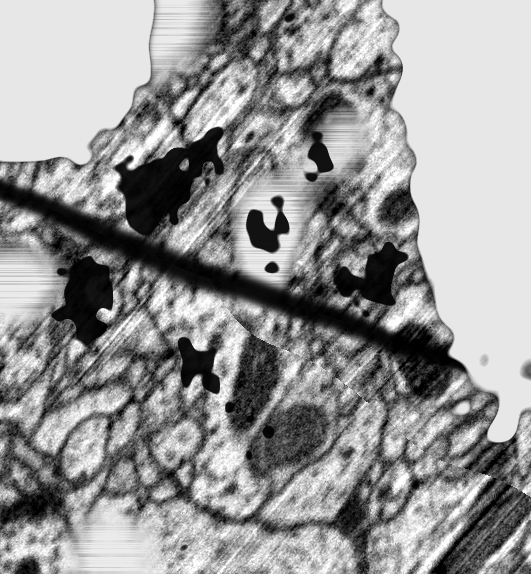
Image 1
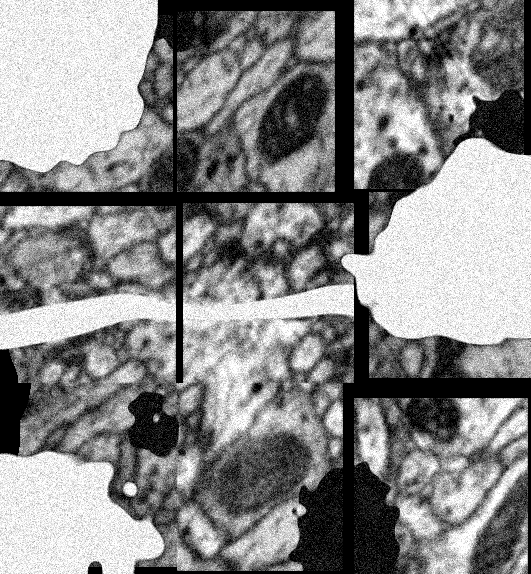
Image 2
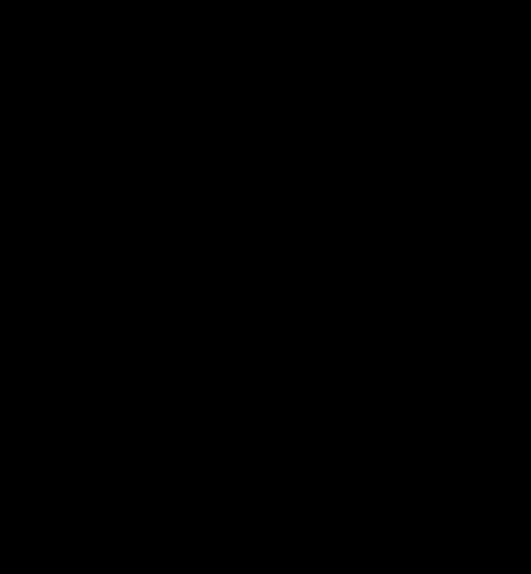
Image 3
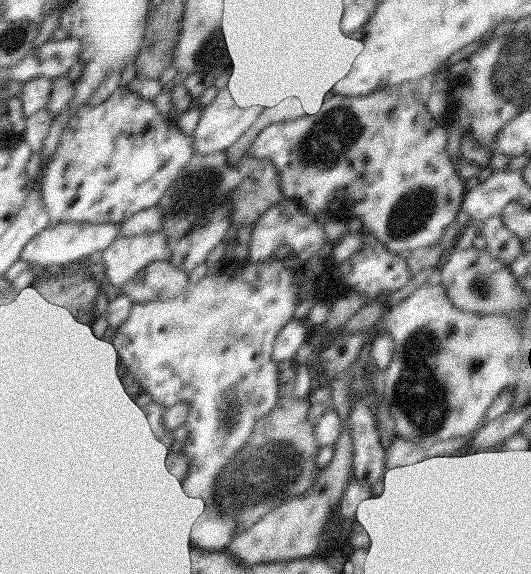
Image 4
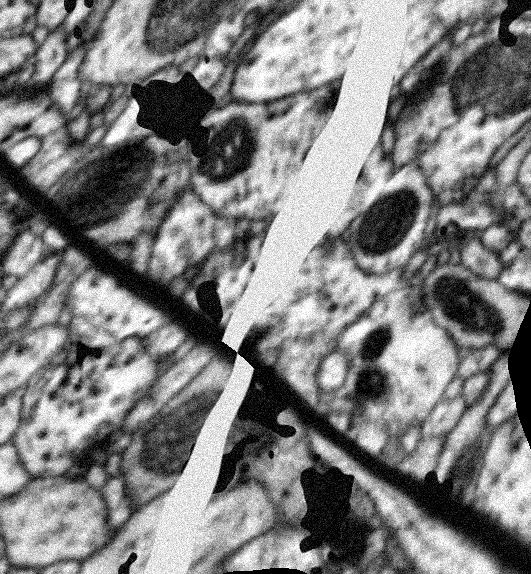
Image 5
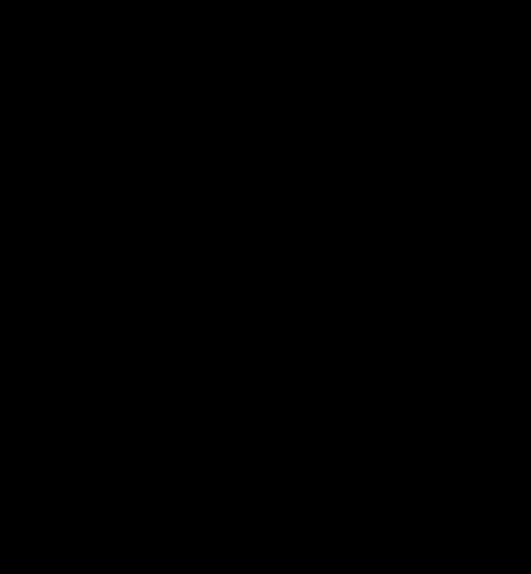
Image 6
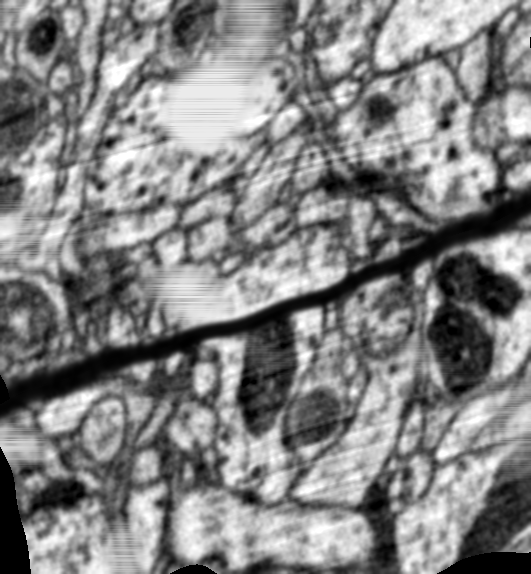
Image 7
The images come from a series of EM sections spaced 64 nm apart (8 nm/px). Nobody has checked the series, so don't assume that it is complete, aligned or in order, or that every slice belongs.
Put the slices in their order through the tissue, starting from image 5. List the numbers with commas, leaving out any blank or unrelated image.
5, 2, 4, 1, 7

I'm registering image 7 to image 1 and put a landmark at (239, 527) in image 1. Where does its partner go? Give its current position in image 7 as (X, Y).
(267, 510)

